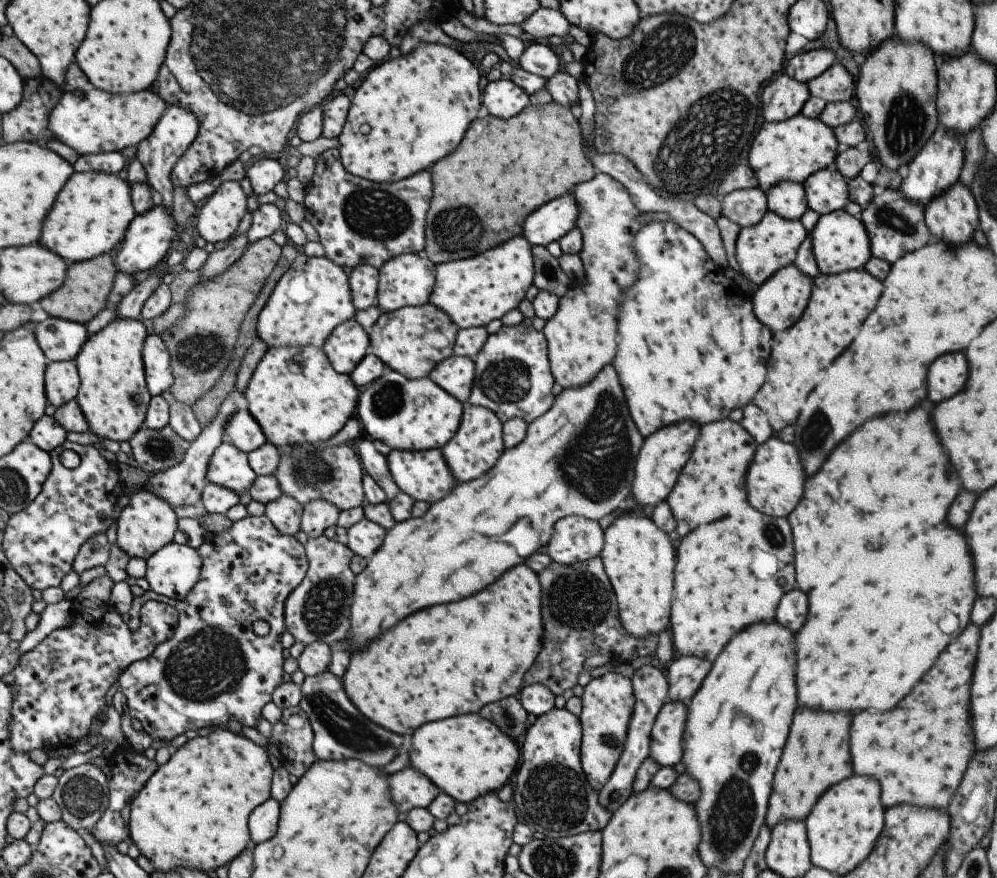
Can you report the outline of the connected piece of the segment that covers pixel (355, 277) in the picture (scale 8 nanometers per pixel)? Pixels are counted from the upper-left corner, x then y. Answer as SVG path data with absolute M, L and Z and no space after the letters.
M361 264L355 266L348 277L351 305L355 311L376 305L378 270L373 266Z

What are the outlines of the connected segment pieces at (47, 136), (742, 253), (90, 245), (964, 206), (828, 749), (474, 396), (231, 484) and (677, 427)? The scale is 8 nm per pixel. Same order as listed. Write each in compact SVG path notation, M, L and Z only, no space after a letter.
M44 77L27 79L26 93L23 103L13 112L5 114L2 119L2 127L4 130L4 143L15 143L20 141L27 141L42 145L43 148L49 148L57 152L64 160L75 164L80 156L67 144L63 144L61 140L57 140L53 136L50 128L51 112L54 111L55 106L63 99L64 90L59 88L57 84L51 82Z
M767 210L757 224L740 227L734 244L734 255L743 277L759 286L780 268L794 262L796 250L807 231L799 220L787 220Z
M95 171L75 172L59 194L58 200L55 200L53 210L49 212L40 243L72 263L86 262L106 253L113 254L113 248L117 250L117 246L123 243L127 230L138 217L131 194L132 186L127 179L123 180L121 176L113 176L113 174Z
M955 181L951 188L941 195L934 196L924 206L924 223L931 234L932 240L947 242L947 244L963 244L972 238L973 231L978 228L978 208L972 192L961 181Z
M809 708L795 712L767 802L764 817L767 830L783 820L804 820L825 788L851 776L849 720L851 716L844 712L813 712Z
M517 324L501 326L495 334L487 336L483 347L472 359L475 377L467 402L491 410L503 423L519 418L529 425L551 408L554 383L549 372L547 348L542 332L532 326Z
M222 441L207 462L205 478L239 495L249 491L256 475L249 468L246 455L229 442Z
M691 419L667 425L656 430L643 439L633 469L633 480L630 494L635 500L635 509L641 511L643 506L655 506L665 500L675 484L677 475L691 454L694 442L698 437L700 426Z

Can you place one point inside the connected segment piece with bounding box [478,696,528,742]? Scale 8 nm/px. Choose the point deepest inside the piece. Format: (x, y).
(507, 714)

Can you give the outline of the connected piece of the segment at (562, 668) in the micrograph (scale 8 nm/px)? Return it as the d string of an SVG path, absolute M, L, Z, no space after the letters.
M599 556L583 563L567 565L552 561L541 572L537 572L536 576L539 582L539 614L541 614L543 635L536 660L523 674L523 686L543 684L554 696L561 695L576 685L577 674L582 671L583 662L591 655L602 655L614 664L630 663L635 659L652 660L657 646L657 635L636 637L625 632L618 619L618 604L614 590L603 570Z

